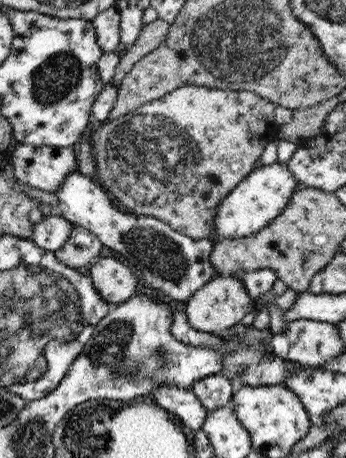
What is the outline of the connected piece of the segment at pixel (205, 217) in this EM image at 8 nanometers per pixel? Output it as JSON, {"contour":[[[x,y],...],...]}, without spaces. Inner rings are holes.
{"contour":[[[184,85],[101,126],[92,140],[96,180],[122,210],[156,217],[193,239],[211,239],[218,205],[252,173],[267,143],[276,139],[280,128],[275,120],[276,107],[247,90],[217,91]]]}

